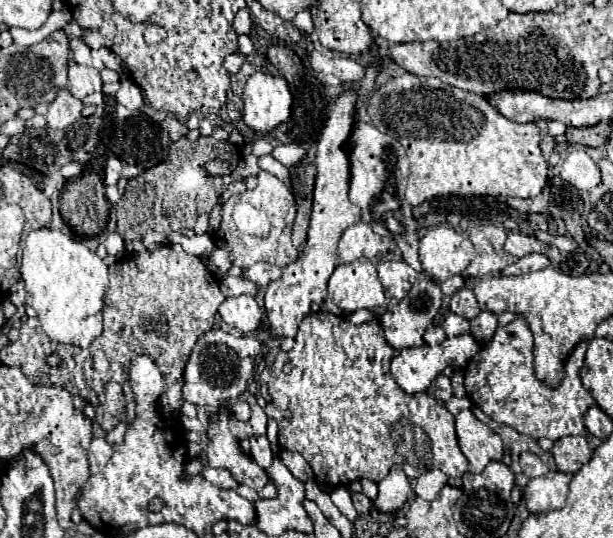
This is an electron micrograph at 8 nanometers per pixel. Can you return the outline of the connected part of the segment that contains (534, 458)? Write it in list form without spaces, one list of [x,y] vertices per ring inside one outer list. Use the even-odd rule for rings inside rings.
[[[523,452],[523,454],[519,456],[519,464],[521,464],[521,468],[523,468],[523,474],[529,476],[529,478],[543,476],[543,474],[549,472],[549,468],[547,468],[547,466],[539,460],[539,456],[533,454],[533,452]]]

